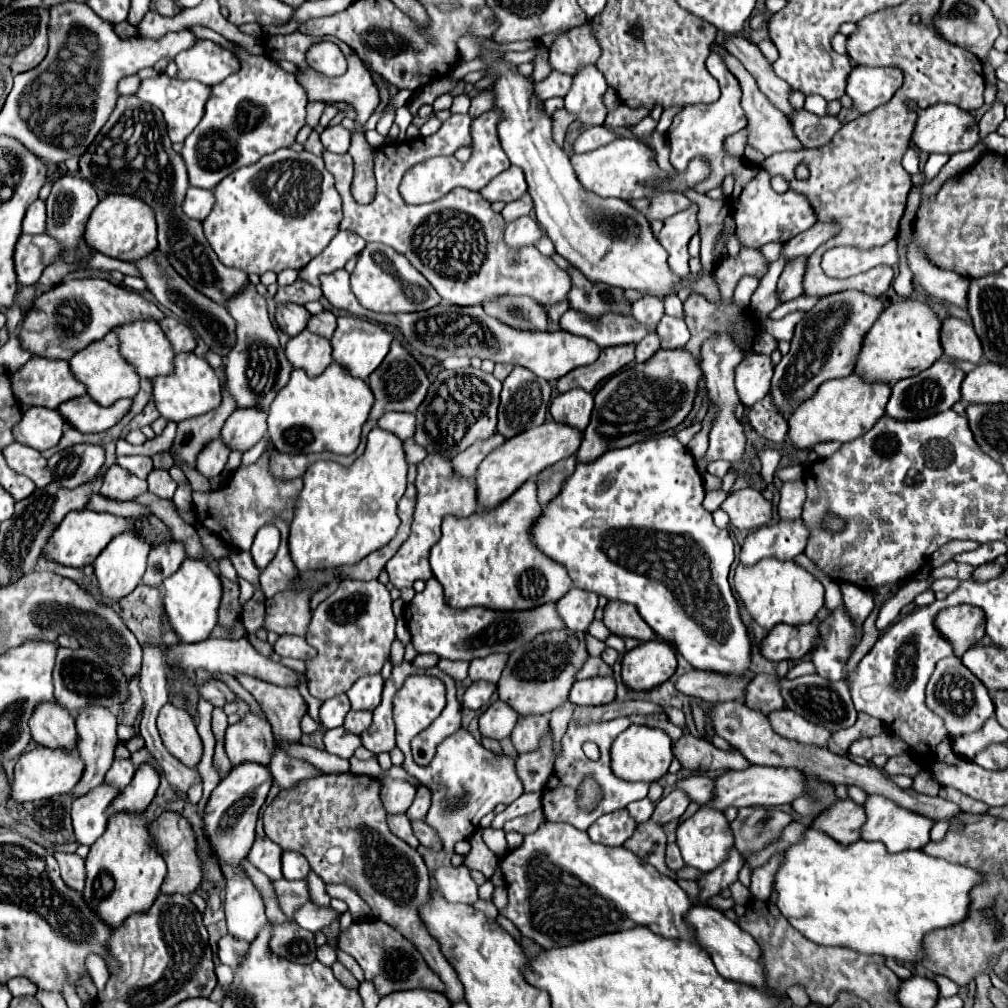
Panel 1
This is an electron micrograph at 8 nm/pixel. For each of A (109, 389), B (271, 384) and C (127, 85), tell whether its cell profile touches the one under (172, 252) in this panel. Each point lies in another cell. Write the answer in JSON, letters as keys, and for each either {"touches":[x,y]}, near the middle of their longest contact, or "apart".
{"A":"apart","B":{"touches":[236,295]},"C":{"touches":[127,95]}}

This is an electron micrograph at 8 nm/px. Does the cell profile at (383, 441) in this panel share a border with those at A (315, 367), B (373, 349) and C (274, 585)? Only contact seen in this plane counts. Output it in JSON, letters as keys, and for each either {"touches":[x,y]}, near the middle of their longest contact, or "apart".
{"A":"apart","B":"apart","C":{"touches":[289,550]}}

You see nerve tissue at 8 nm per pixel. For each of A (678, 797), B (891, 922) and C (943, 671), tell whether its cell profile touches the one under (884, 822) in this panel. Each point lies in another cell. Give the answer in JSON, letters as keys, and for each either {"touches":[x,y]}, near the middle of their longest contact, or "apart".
{"A":"apart","B":{"touches":[886,847]},"C":"apart"}

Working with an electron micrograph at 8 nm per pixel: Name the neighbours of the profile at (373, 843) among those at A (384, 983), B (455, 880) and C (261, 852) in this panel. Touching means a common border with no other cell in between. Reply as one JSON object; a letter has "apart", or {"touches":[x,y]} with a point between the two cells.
{"A":{"touches":[416,948]},"B":{"touches":[431,881]},"C":{"touches":[274,842]}}

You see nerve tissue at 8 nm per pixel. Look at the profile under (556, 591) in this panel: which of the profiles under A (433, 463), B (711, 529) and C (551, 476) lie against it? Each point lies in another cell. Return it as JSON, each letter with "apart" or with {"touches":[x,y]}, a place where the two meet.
{"A":{"touches":[440,533]},"B":{"touches":[546,554]},"C":{"touches":[536,493]}}

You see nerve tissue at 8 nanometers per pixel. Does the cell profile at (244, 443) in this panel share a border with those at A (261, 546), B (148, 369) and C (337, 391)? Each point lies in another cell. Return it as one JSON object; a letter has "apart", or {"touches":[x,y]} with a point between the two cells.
{"A":"apart","B":"apart","C":{"touches":[267,422]}}

